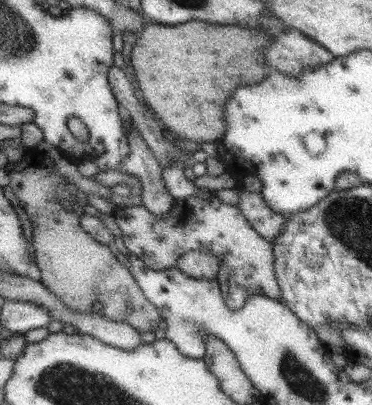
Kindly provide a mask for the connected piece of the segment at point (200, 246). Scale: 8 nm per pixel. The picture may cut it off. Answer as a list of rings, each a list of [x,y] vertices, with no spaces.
[[[214,193],[208,197],[202,195],[180,201],[175,199],[169,214],[164,219],[156,219],[140,205],[118,207],[114,211],[114,221],[122,233],[122,241],[129,253],[134,254],[145,267],[152,270],[175,267],[179,257],[188,251],[214,254],[220,267],[218,278],[215,280],[218,282],[223,303],[228,309],[240,309],[244,300],[250,295],[263,295],[273,300],[278,300],[280,297],[280,289],[278,289],[273,273],[273,244],[258,235],[234,205],[221,203]]]

